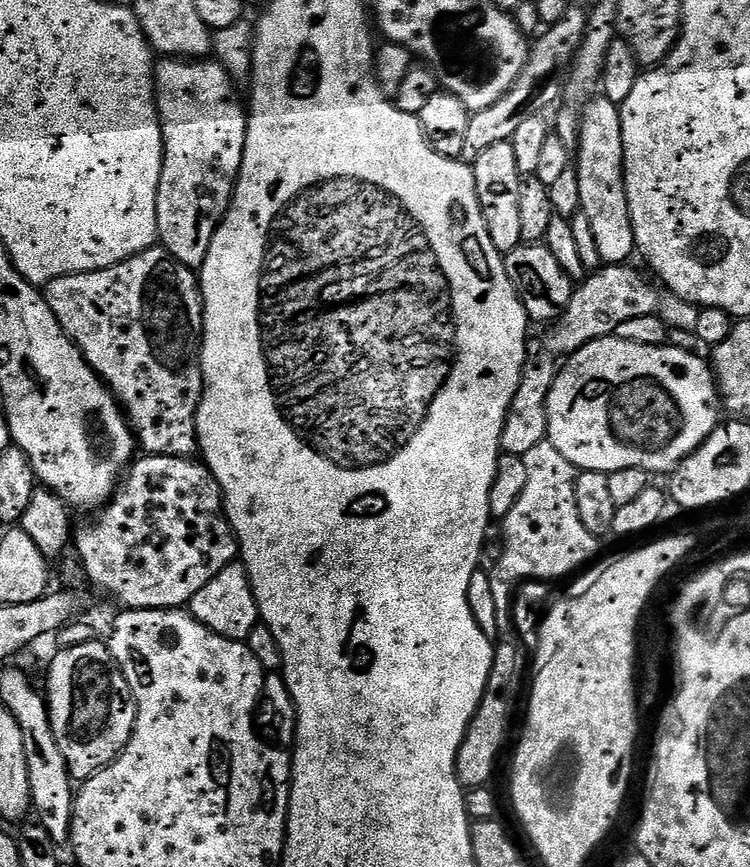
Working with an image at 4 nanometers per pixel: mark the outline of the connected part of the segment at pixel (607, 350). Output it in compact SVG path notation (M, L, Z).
M616 335L607 336L601 340L590 342L582 346L574 355L563 361L562 367L556 373L556 381L550 390L548 399L548 440L558 451L577 469L585 472L606 472L614 470L646 470L649 474L656 472L671 473L672 469L678 467L710 434L722 423L722 401L720 390L716 382L715 371L707 359L695 356L684 348L672 348L671 343L659 344L658 346L642 346L638 342L626 342L620 340Z

